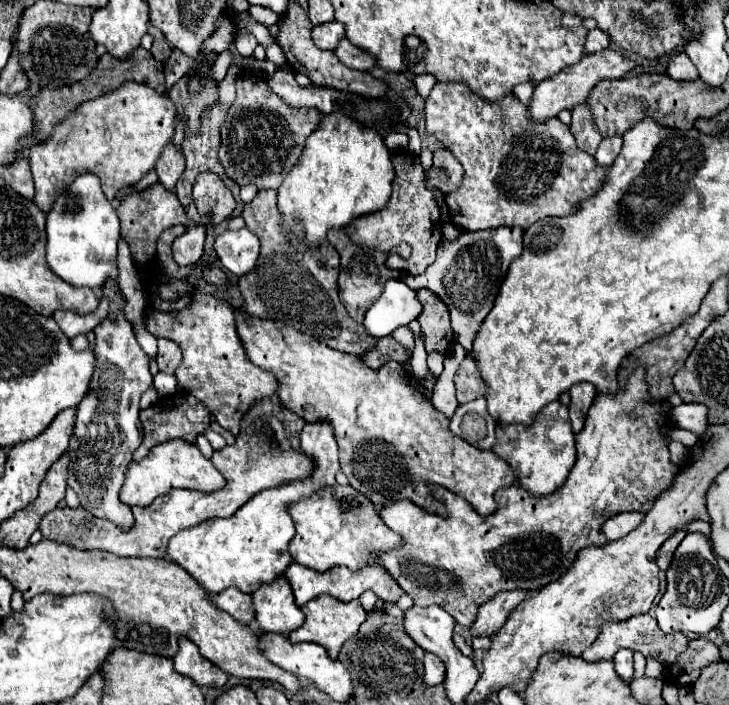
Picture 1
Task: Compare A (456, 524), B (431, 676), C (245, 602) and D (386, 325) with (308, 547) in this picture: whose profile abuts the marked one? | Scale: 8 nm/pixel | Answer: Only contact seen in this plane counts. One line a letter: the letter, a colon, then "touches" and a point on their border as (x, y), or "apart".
A: touches (391, 529)
B: apart
C: apart
D: apart

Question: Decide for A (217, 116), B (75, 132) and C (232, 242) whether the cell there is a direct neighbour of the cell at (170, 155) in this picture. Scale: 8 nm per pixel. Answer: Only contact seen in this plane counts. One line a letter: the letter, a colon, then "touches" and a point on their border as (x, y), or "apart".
A: touches (183, 170)
B: touches (161, 154)
C: apart

